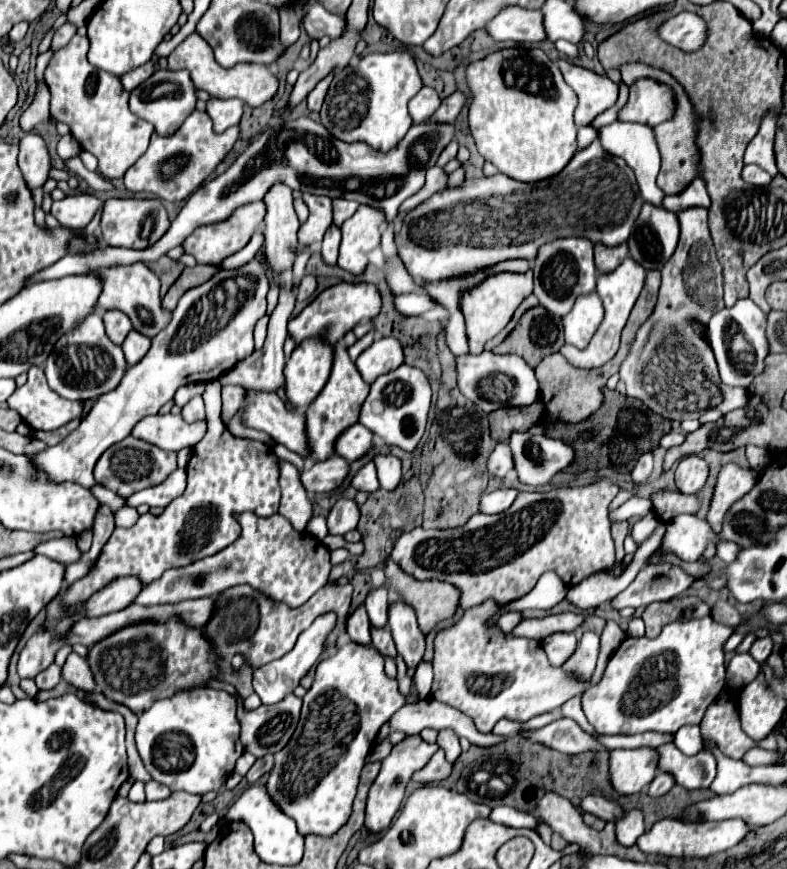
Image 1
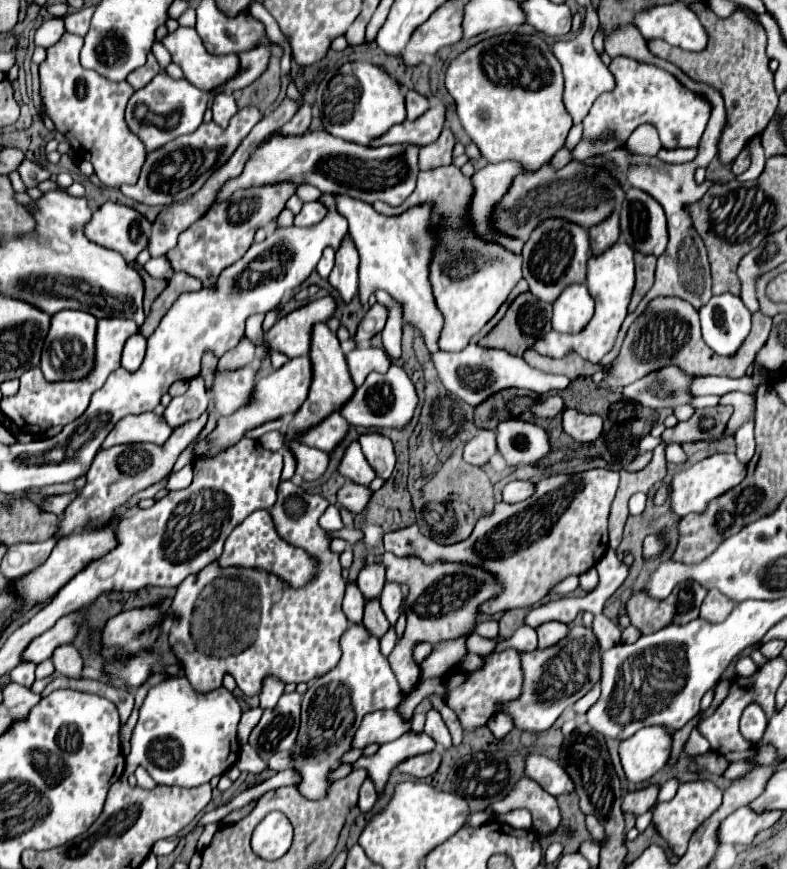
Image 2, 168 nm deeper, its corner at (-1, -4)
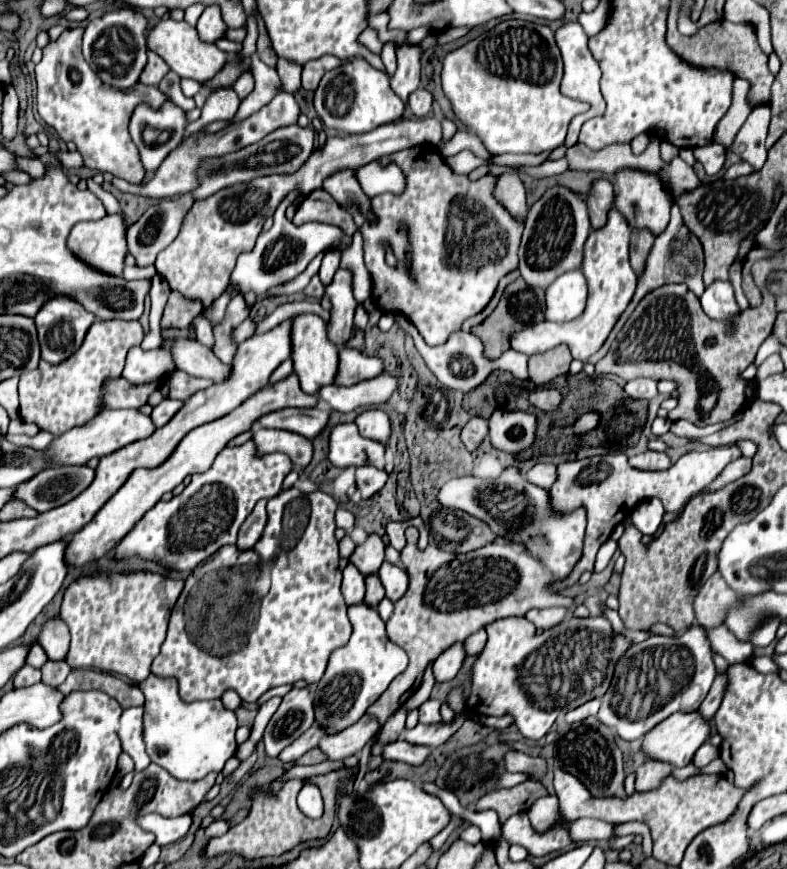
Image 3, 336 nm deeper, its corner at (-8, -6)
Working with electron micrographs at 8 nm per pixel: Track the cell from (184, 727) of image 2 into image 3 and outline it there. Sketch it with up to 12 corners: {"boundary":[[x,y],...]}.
{"boundary":[[149,678],[145,746],[177,780],[221,772],[235,712]]}

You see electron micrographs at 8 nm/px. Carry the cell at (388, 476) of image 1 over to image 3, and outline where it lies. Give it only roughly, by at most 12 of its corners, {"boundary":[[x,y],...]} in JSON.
{"boundary":[[379,408],[363,410],[355,424],[359,434],[387,444],[389,416]]}

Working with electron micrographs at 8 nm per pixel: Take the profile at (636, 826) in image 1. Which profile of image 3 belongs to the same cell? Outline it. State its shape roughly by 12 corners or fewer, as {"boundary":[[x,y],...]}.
{"boundary":[[645,758],[637,768],[639,792],[657,788],[673,766]]}

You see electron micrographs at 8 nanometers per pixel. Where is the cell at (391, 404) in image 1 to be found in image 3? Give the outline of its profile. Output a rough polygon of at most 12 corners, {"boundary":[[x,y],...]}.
{"boundary":[[393,376],[351,388],[329,384],[319,398],[333,410],[381,408],[397,390]]}

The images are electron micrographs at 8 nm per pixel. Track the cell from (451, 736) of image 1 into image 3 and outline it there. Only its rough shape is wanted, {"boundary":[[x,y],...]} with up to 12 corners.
{"boundary":[[425,700],[419,706],[421,724],[441,722],[439,700]]}

